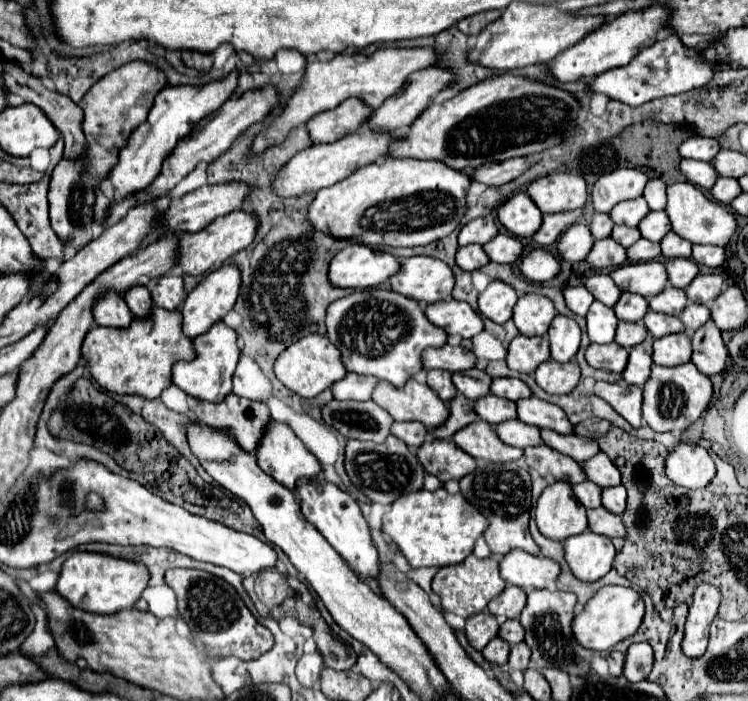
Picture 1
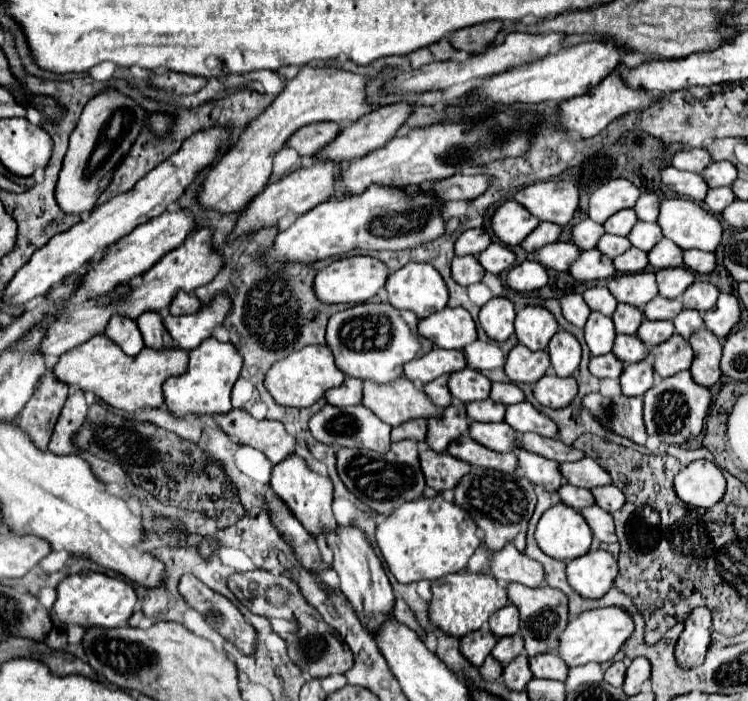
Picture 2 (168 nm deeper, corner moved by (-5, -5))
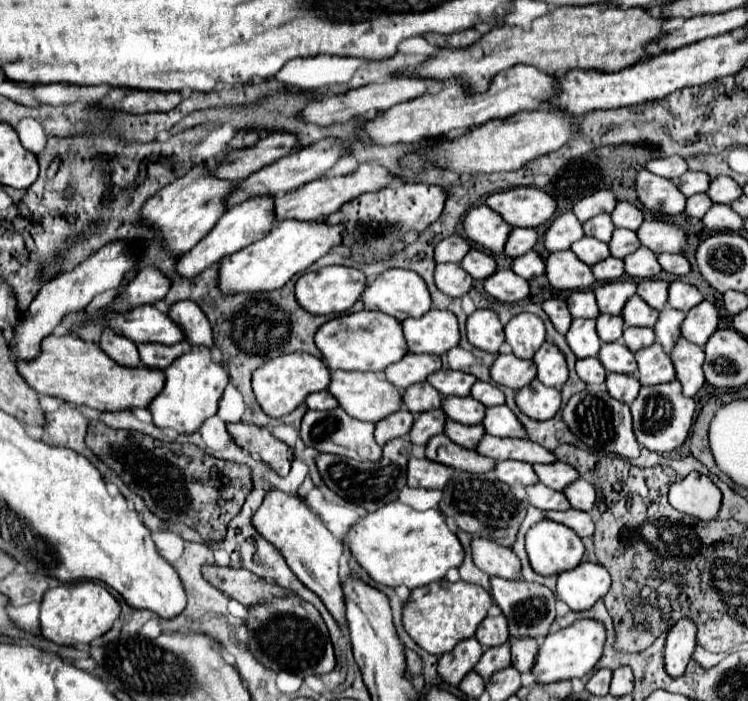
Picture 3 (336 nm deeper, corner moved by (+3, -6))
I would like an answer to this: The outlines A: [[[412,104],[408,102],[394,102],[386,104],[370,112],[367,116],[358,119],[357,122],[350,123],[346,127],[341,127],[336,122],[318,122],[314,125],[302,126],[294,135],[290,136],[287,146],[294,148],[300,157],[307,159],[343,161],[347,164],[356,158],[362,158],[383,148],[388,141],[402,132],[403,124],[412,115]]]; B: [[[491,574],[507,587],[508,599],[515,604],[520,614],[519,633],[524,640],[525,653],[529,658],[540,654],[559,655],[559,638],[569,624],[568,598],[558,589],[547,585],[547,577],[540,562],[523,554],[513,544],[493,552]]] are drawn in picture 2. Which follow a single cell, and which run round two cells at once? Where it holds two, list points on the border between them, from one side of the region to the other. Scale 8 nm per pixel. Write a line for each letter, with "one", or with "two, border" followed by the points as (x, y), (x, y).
A: two, border (342, 128), (335, 138), (314, 158)
B: two, border (547, 585), (529, 587), (521, 583), (510, 582), (506, 586)

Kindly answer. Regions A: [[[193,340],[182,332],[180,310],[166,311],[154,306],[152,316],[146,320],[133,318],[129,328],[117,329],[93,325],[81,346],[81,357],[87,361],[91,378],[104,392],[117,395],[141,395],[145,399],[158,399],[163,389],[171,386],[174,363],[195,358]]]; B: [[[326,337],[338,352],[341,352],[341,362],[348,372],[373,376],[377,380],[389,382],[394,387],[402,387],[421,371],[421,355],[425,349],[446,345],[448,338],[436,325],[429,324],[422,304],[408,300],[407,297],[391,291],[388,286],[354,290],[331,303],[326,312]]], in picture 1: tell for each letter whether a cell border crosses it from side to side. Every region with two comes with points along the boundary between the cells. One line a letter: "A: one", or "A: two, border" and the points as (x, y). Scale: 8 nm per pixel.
A: one
B: one

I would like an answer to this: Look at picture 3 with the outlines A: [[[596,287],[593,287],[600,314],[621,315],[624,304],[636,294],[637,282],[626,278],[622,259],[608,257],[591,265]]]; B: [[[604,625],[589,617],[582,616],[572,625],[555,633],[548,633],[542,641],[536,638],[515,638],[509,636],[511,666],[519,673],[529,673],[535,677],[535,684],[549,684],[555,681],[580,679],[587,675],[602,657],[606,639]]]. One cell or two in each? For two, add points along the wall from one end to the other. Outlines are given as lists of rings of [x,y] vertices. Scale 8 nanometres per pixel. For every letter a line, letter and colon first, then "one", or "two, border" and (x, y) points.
A: two, border (626, 278), (611, 281), (597, 283)
B: two, border (540, 641), (533, 665), (530, 668), (531, 671)

